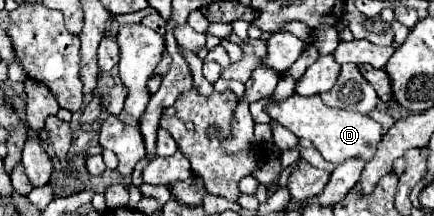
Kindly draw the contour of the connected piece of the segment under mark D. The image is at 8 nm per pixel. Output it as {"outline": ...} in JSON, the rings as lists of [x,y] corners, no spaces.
{"outline":[[[298,93],[290,95],[284,101],[272,101],[266,107],[266,113],[276,119],[278,123],[286,125],[296,137],[306,137],[314,143],[314,147],[322,153],[322,157],[334,165],[344,163],[350,157],[362,157],[370,161],[376,153],[378,141],[382,139],[384,131],[382,125],[370,119],[368,115],[352,113],[352,111],[342,111],[342,109],[330,109],[322,103],[320,95],[310,95],[302,97]]]}

